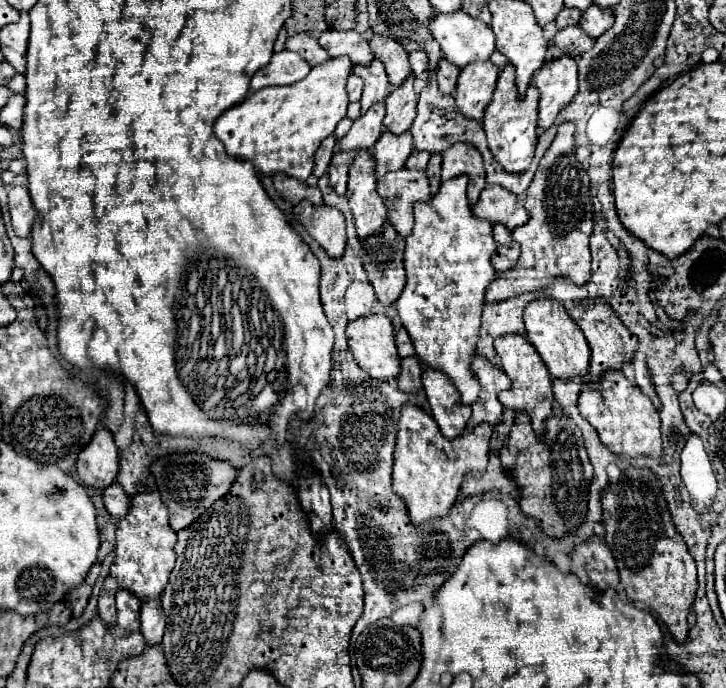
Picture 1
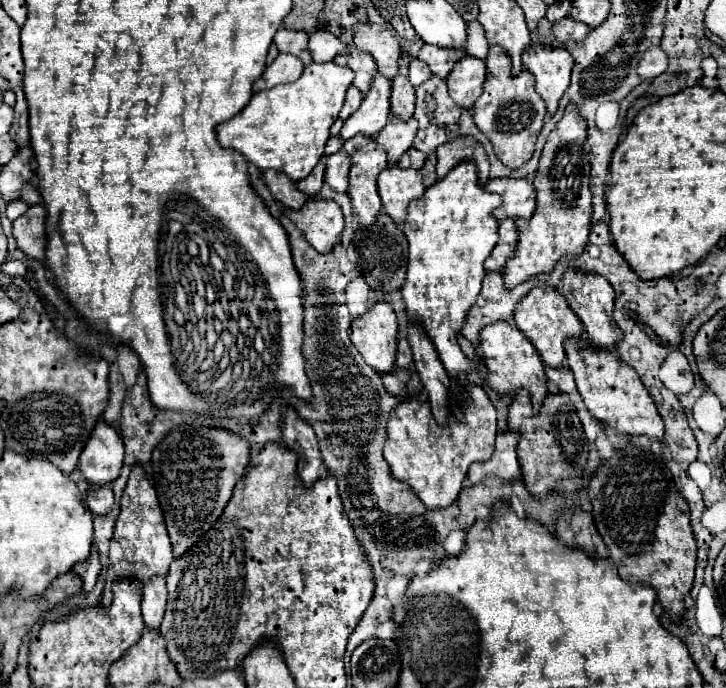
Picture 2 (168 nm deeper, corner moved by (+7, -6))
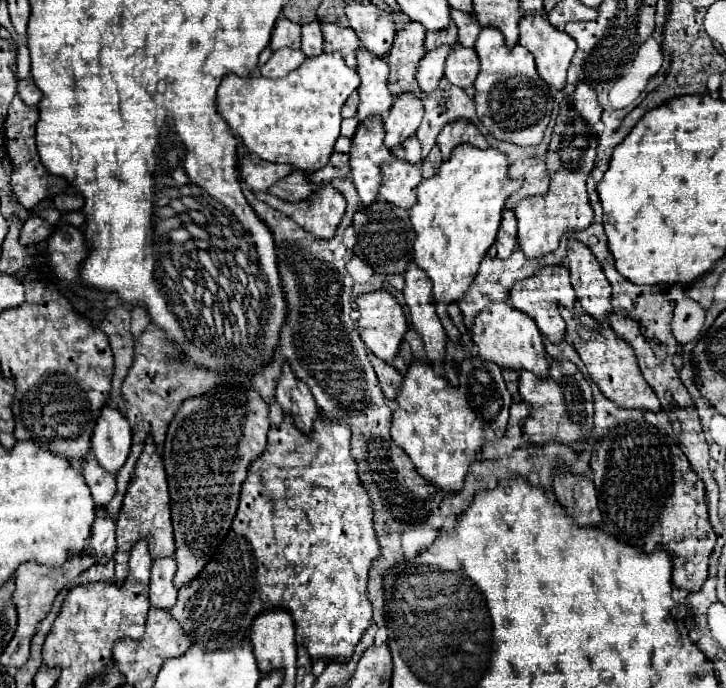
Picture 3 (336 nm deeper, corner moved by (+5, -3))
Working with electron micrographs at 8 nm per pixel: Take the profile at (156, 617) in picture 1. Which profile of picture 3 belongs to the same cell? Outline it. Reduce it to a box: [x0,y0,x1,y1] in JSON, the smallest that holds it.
[150,559,178,609]

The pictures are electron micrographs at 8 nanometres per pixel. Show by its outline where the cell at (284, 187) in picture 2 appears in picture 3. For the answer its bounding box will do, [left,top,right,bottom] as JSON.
[240,155,292,193]

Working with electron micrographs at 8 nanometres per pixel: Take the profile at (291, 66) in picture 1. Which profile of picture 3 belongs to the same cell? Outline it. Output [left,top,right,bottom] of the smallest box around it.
[260,47,306,79]

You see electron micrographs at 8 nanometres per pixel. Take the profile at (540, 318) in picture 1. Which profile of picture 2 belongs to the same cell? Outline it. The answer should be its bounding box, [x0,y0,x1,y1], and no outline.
[514,286,582,368]

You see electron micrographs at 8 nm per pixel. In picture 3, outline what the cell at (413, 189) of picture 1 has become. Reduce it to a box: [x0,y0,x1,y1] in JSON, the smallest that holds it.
[382,159,422,209]

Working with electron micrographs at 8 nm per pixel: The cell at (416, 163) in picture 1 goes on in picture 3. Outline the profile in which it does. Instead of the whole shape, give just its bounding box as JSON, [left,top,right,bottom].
[392,137,422,163]

